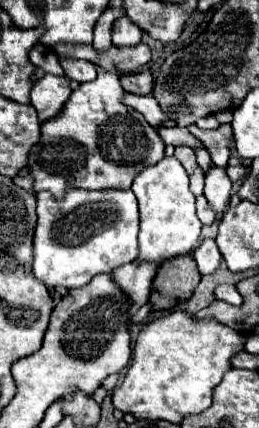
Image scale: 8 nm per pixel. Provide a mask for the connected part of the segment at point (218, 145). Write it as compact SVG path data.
M222 124L216 130L200 130L196 125L190 125L188 132L192 136L196 136L198 140L202 140L202 144L206 144L212 162L220 168L226 166L228 156L230 156L230 140L232 140L232 126L230 124Z

